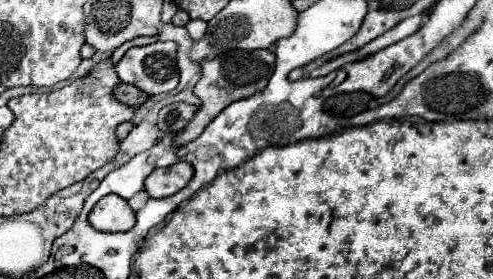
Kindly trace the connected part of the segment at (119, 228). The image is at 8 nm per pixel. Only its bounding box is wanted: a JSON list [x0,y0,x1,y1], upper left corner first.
[89,194,135,232]

